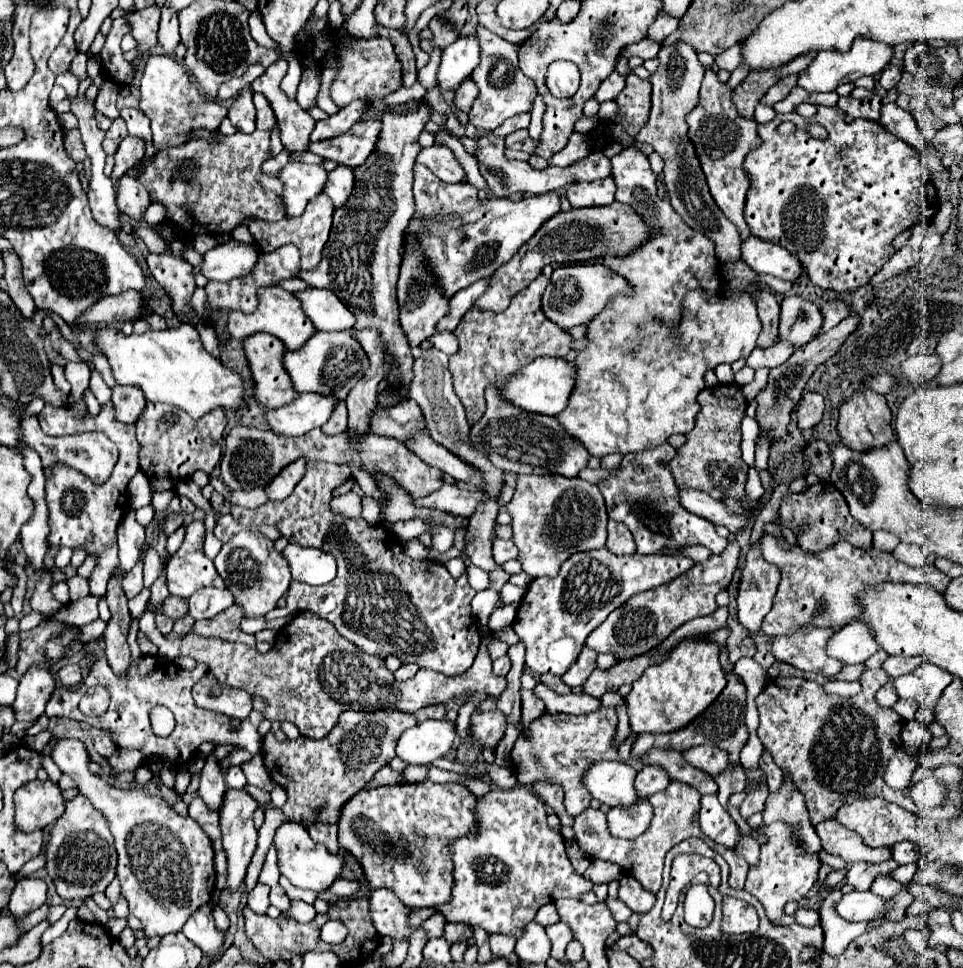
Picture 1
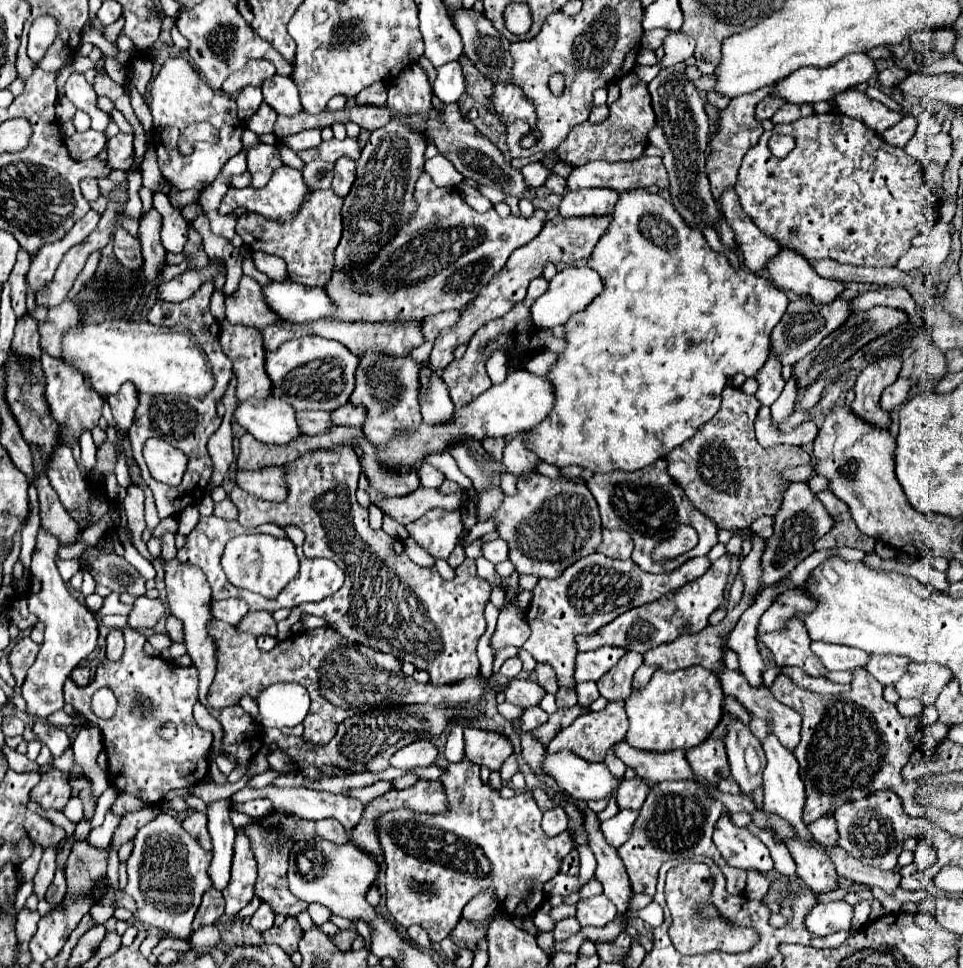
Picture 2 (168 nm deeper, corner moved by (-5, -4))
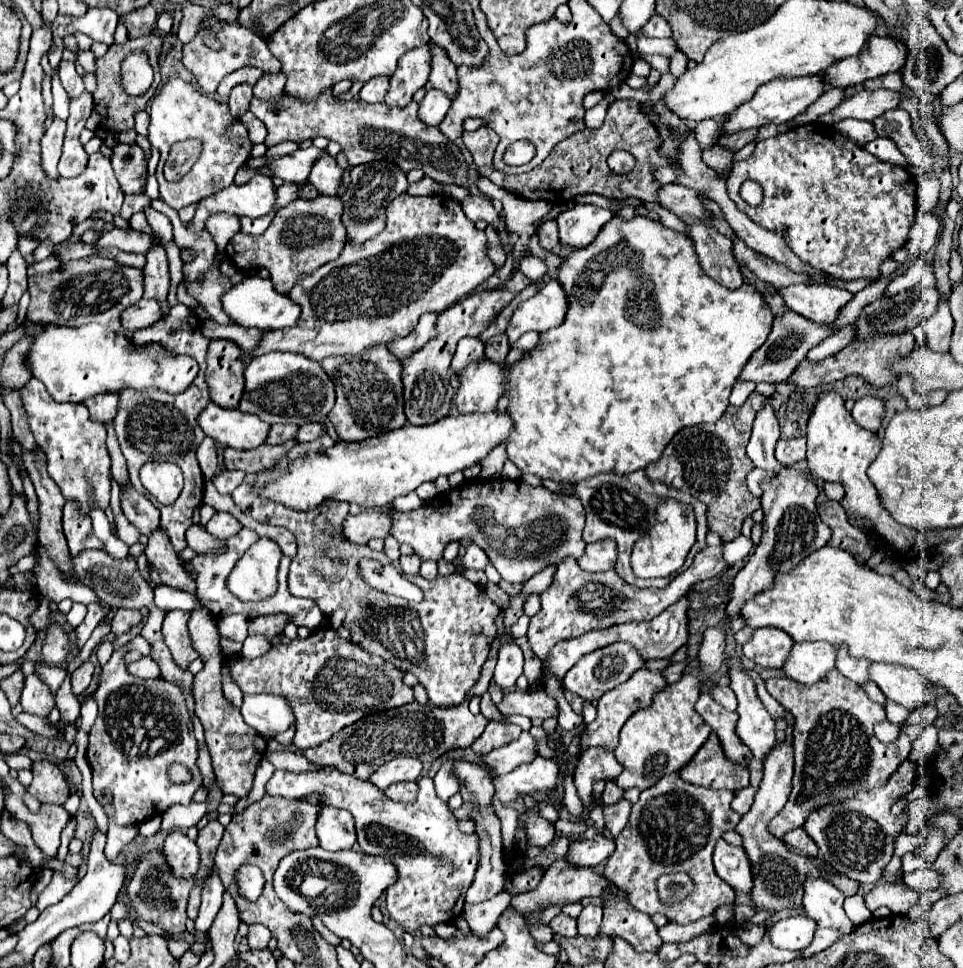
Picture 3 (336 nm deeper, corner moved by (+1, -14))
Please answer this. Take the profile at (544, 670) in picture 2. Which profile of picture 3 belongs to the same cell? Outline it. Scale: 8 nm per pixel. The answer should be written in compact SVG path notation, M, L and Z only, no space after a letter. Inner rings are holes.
M518 638L516 644L522 646L522 652L524 652L524 676L528 678L530 686L538 686L538 690L544 690L544 684L540 684L540 680L544 676L542 662L536 658L536 654L532 654L526 638Z

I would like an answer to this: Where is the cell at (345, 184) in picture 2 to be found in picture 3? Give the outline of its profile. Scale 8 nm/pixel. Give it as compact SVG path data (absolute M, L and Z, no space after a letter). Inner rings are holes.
M322 156L312 166L308 180L316 186L316 190L320 194L336 196L338 188L342 186L342 168L336 164L336 160L332 156Z

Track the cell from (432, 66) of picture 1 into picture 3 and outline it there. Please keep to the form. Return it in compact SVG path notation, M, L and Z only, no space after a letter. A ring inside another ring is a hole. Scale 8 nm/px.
M432 42L428 46L430 46L430 84L438 90L444 90L452 98L458 90L456 64L448 58L444 48Z

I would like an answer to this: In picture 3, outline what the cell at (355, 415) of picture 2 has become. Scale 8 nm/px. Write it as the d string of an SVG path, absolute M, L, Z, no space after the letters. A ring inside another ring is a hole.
M306 422L304 426L300 426L296 440L298 442L312 442L312 440L318 440L322 434L326 434L326 426L322 422Z

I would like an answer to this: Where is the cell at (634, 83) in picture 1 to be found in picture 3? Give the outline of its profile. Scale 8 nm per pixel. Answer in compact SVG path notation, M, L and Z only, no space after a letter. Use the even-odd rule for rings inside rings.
M616 100L606 114L604 126L598 130L580 130L572 134L570 138L556 144L556 148L550 152L550 156L536 166L532 172L520 174L520 176L506 176L504 172L498 172L492 168L492 156L494 156L499 138L488 126L482 126L474 132L464 132L464 144L474 154L474 162L482 176L490 178L496 186L506 188L508 192L528 198L528 200L548 200L552 204L562 204L572 200L578 194L596 192L608 198L624 200L624 198L642 198L646 202L658 202L656 192L660 188L658 182L652 178L652 170L660 166L668 166L670 162L662 156L658 156L660 138L652 122L640 114L640 102L636 100ZM612 150L628 150L636 158L636 168L630 174L614 174L610 172L606 158Z

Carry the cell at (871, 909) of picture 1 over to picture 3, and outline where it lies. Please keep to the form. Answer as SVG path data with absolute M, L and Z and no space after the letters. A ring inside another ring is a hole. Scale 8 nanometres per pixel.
M794 916L788 920L780 920L774 924L770 938L772 944L786 950L804 950L812 944L816 934L816 922L812 922L808 916Z

